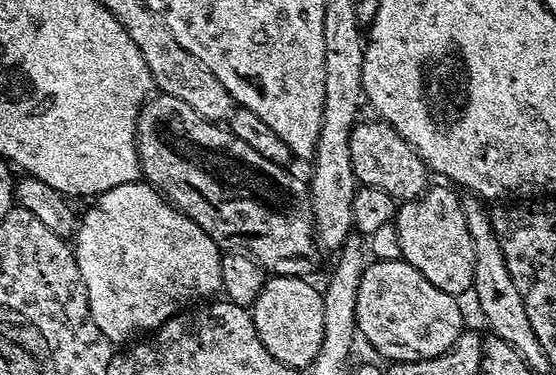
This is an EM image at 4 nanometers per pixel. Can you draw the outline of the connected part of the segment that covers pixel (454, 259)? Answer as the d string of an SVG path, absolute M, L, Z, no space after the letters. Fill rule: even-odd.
M431 186L423 195L405 200L397 208L396 226L400 233L402 258L424 277L428 277L436 289L444 289L444 293L462 297L465 291L467 294L474 286L472 237L468 237L462 199L457 195L459 192L446 187Z

